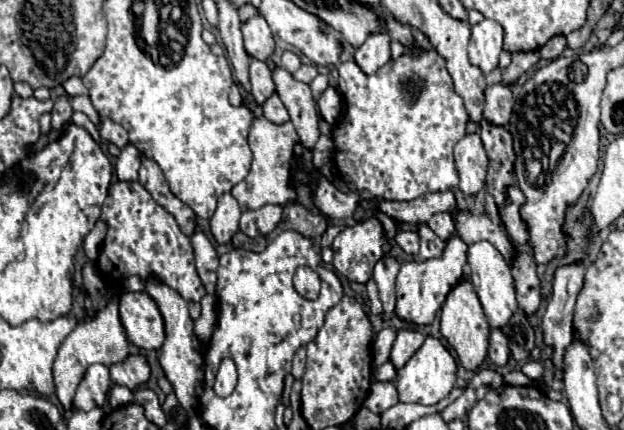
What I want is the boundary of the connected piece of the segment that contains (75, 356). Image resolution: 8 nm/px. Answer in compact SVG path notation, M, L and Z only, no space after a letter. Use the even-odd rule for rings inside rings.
M113 296L111 302L89 322L79 324L77 328L73 328L73 332L63 340L55 364L53 364L53 380L55 380L55 394L61 400L61 404L65 408L71 408L71 396L75 394L75 388L79 384L79 380L83 378L83 372L99 362L105 366L111 366L115 362L125 360L129 354L129 340L125 336L125 328L121 324L119 318L119 296Z

